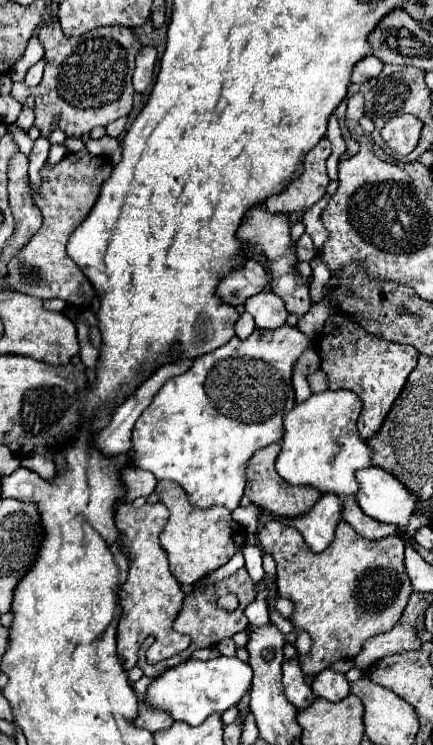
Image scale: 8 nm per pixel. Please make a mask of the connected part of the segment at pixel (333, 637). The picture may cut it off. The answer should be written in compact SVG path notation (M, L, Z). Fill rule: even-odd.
M269 520L257 538L263 552L269 552L277 562L279 596L293 602L293 614L289 622L295 626L295 630L307 632L313 640L311 650L299 658L299 664L305 676L315 676L337 660L355 658L367 638L373 638L381 632L389 632L401 618L407 606L407 600L413 592L411 580L403 564L405 542L397 534L381 538L381 540L365 540L347 522L341 520L333 542L323 552L313 552L303 540L303 536L299 534L299 530L285 526L277 520Z

